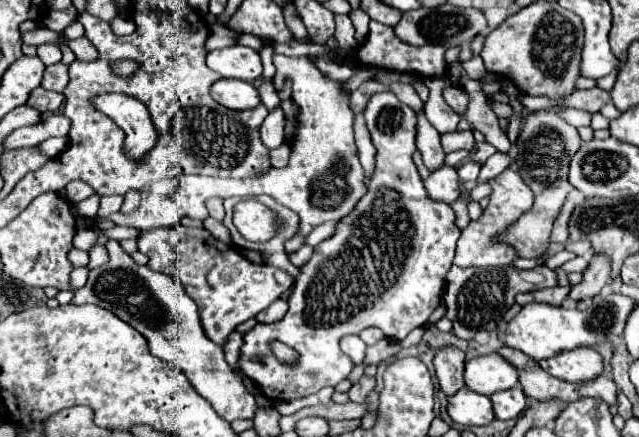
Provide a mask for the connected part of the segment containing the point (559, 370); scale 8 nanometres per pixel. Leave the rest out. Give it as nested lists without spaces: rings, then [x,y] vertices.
[[[578,347],[540,361],[540,367],[564,381],[590,381],[602,373],[602,357],[590,347]]]

